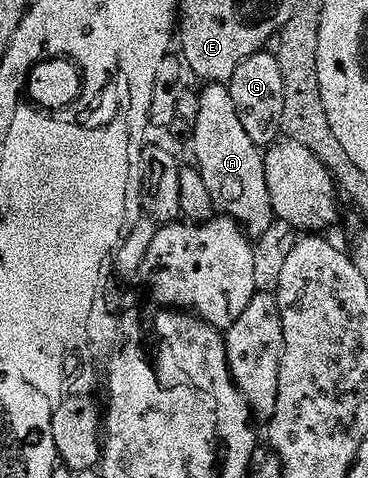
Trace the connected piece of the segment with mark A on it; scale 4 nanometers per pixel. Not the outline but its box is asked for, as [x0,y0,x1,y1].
[192,83,274,238]

